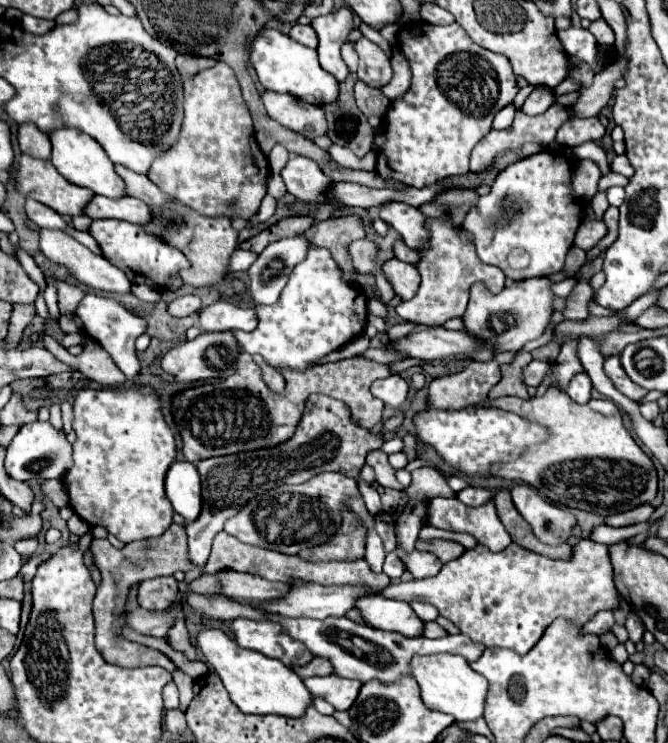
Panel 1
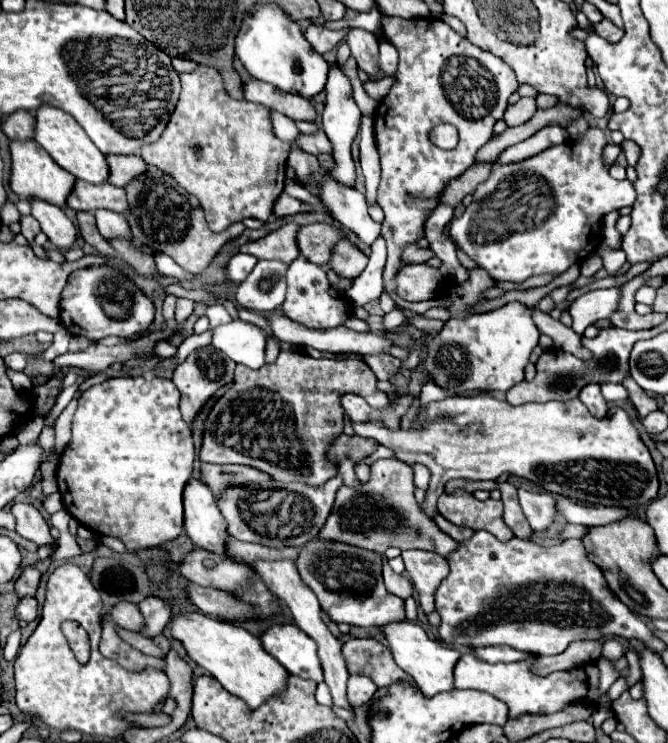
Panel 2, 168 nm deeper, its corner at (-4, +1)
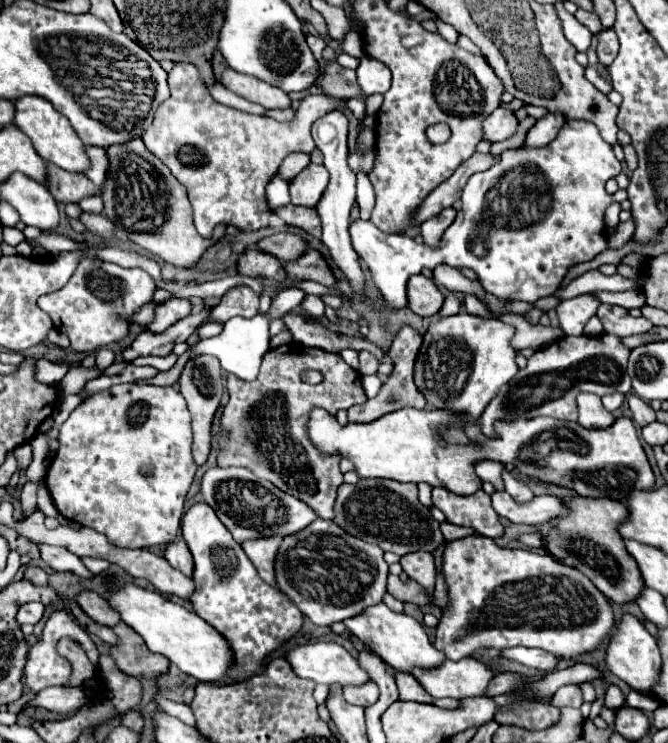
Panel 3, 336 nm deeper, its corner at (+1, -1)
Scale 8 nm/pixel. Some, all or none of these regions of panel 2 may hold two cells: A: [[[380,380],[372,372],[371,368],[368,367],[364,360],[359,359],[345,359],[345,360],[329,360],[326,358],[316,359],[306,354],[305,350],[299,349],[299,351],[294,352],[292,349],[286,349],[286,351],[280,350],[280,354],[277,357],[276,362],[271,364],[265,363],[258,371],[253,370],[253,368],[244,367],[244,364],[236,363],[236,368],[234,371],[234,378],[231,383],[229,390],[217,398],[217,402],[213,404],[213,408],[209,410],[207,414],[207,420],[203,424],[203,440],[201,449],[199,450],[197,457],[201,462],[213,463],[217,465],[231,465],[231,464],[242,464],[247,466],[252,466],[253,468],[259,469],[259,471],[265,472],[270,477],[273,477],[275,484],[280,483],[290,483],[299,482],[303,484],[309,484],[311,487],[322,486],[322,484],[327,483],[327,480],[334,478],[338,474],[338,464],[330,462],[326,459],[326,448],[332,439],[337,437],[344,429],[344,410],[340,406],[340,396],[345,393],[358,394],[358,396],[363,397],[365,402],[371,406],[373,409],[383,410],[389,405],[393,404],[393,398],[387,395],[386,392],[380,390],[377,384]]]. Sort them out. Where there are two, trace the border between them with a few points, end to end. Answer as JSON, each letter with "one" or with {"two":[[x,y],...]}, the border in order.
{"A":"one"}

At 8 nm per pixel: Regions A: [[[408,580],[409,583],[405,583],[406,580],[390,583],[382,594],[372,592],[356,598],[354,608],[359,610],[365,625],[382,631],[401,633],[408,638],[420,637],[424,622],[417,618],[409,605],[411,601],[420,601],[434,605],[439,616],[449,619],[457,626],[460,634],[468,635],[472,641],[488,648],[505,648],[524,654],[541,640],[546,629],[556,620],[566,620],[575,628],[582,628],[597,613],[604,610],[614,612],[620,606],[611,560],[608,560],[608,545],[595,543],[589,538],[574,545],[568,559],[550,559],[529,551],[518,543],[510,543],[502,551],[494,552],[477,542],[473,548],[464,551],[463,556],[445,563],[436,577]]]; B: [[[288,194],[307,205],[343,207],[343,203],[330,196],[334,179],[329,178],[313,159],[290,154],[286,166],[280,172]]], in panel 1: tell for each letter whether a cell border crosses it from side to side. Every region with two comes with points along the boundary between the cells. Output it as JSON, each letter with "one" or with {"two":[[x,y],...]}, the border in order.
{"A":{"two":[[381,594],[390,598],[399,598],[408,603]]},"B":"one"}

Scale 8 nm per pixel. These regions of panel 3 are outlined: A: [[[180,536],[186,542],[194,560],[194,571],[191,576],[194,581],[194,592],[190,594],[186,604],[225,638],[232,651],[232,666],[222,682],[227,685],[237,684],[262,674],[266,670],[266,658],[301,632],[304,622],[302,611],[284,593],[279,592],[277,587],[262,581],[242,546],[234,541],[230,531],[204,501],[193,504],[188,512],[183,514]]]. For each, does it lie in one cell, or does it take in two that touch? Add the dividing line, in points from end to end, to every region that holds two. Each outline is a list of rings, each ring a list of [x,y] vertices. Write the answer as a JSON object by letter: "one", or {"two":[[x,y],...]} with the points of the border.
{"A":"one"}

